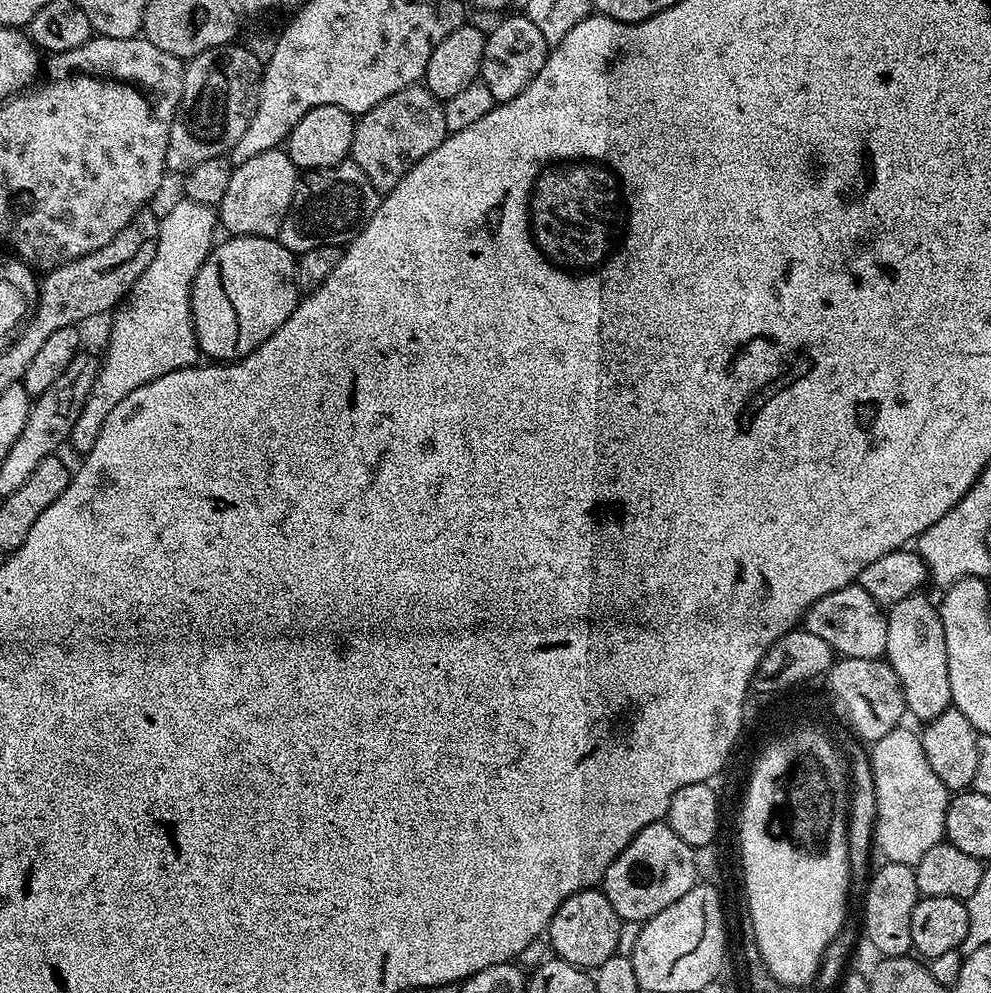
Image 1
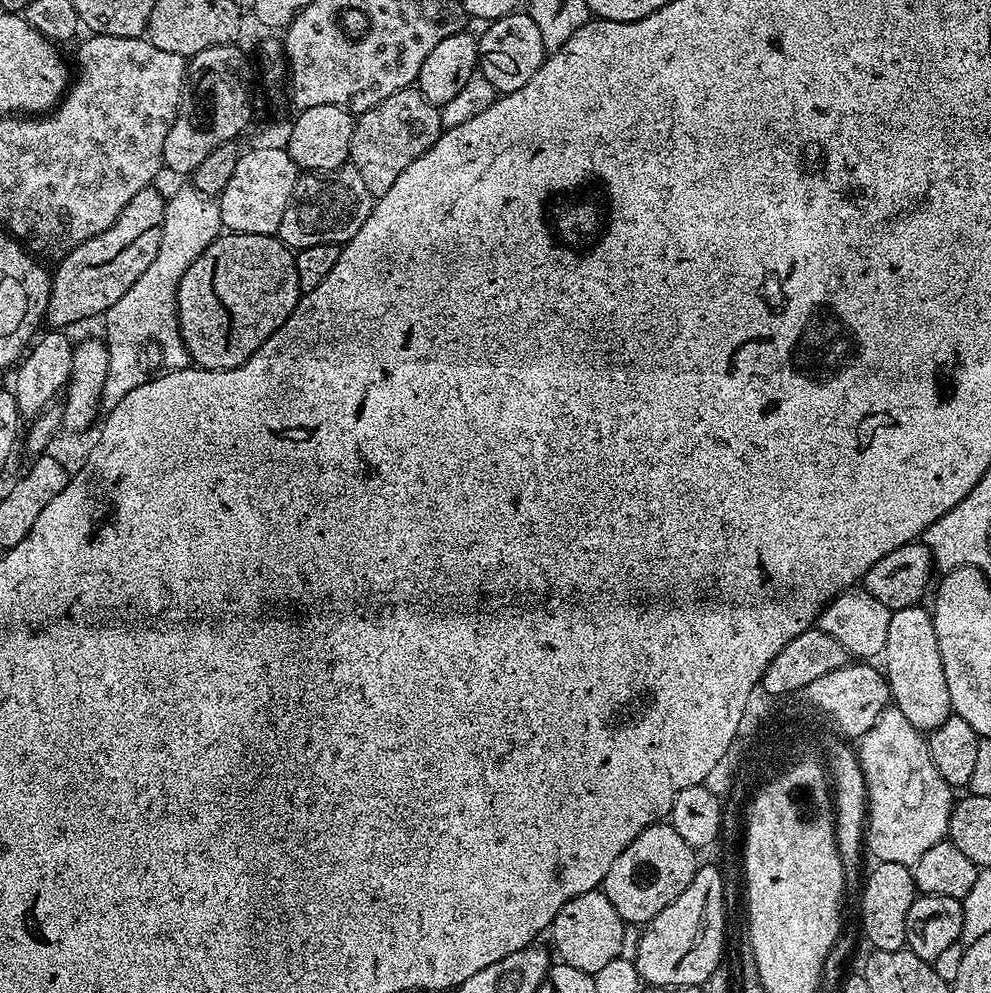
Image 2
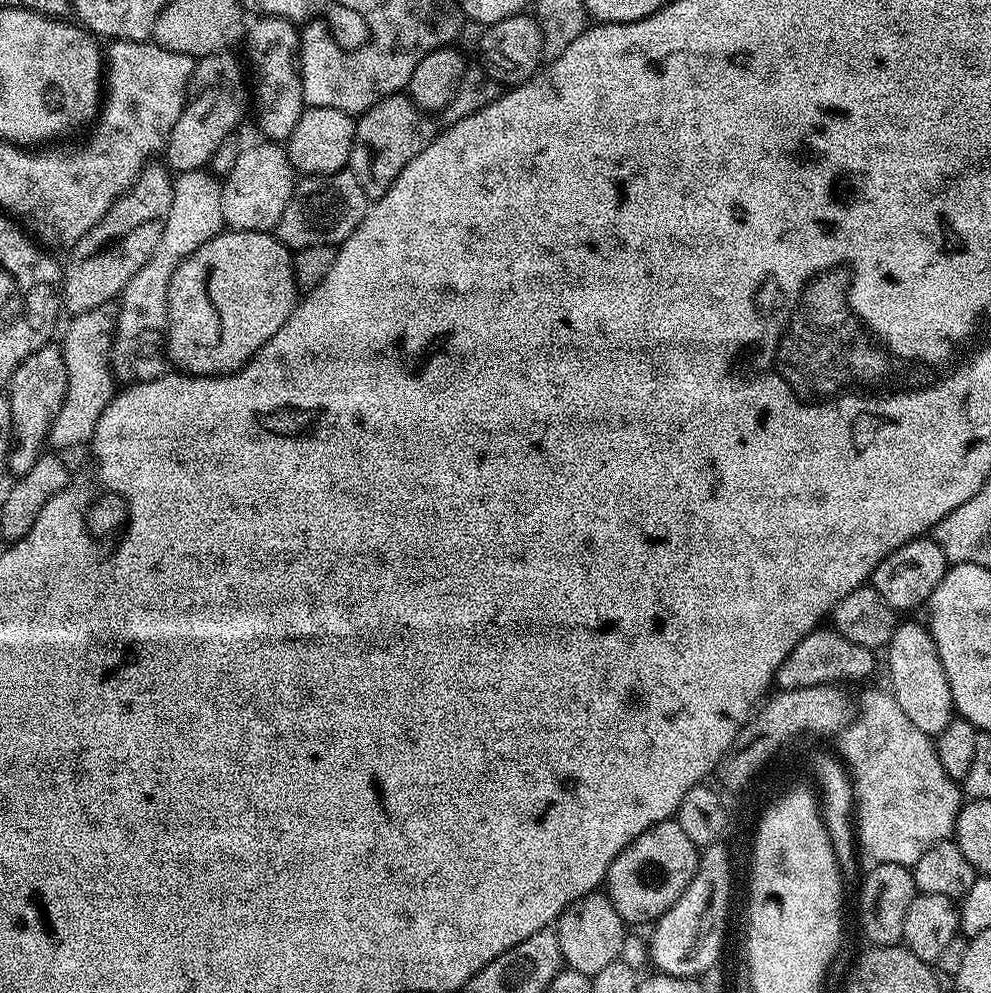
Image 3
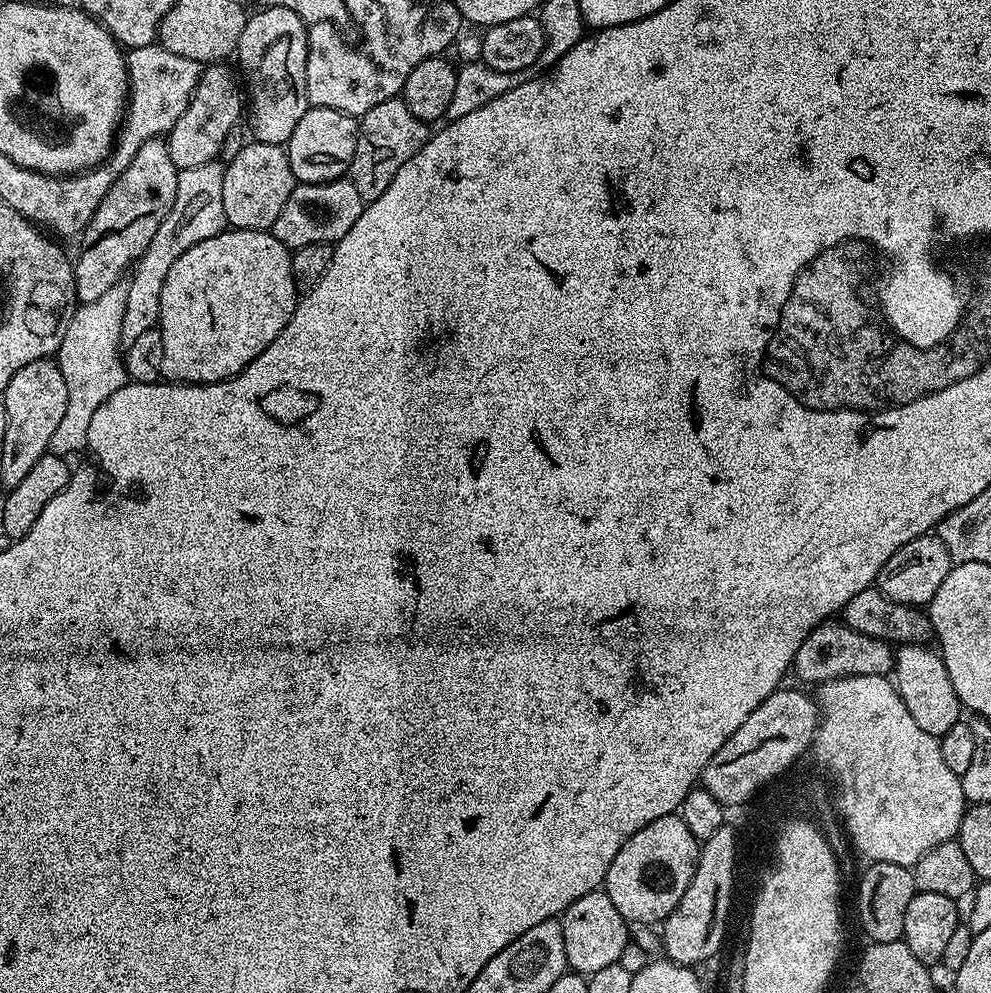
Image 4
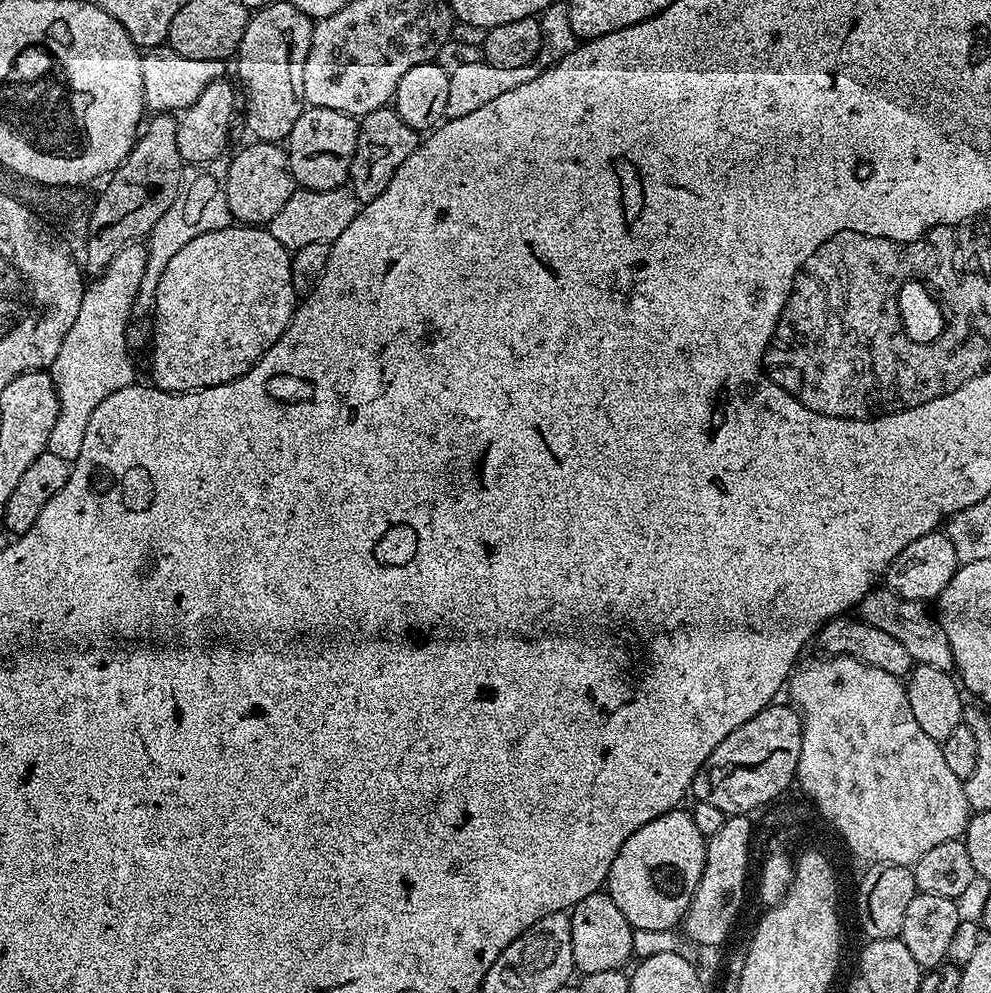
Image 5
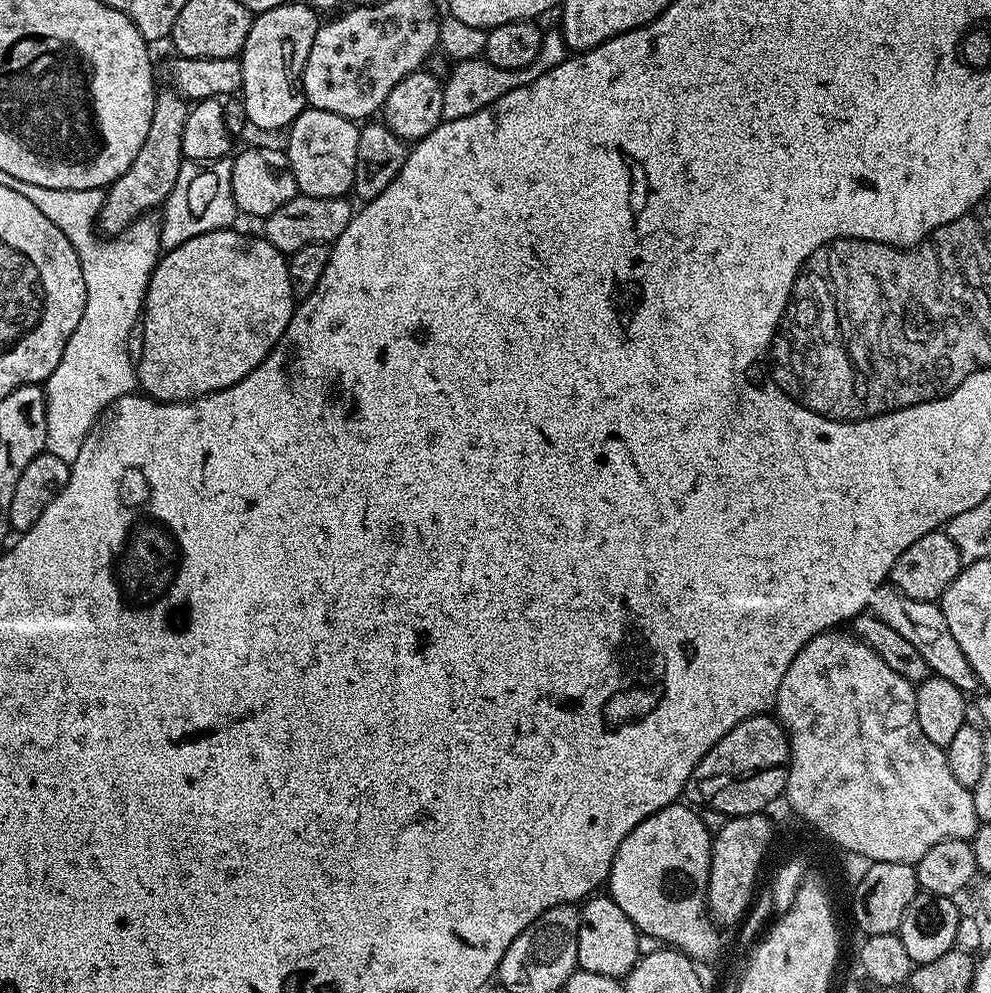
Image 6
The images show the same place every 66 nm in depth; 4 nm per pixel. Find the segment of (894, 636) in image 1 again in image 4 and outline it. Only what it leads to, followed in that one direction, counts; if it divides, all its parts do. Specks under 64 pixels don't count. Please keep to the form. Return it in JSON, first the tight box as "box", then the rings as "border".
{"box":[894,644,962,738],"border":[[[919,644],[897,647],[895,654],[894,683],[902,702],[906,702],[906,710],[910,710],[914,722],[918,722],[918,726],[922,726],[926,734],[937,738],[944,736],[950,726],[959,724],[962,720],[962,705],[954,690],[954,682],[950,682],[944,661],[933,649],[931,652],[928,646]]]}

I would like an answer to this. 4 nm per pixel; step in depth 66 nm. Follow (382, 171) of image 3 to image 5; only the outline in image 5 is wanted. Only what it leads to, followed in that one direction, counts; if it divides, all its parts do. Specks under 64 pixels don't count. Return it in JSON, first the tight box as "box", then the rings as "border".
{"box":[348,106,421,202],"border":[[[385,106],[378,110],[370,110],[370,114],[359,117],[354,158],[348,171],[350,187],[357,200],[367,202],[378,198],[378,194],[382,194],[382,190],[390,186],[394,174],[398,174],[398,166],[402,166],[402,162],[406,162],[406,158],[414,154],[421,139],[421,133],[402,122],[395,107]]]}

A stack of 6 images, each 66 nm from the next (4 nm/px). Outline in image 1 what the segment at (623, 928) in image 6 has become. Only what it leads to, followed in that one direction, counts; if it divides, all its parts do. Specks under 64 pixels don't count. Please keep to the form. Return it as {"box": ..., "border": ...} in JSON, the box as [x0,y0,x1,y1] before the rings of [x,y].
{"box":[546,891,621,970],"border":[[[603,891],[579,892],[566,898],[566,902],[558,906],[551,922],[548,923],[546,939],[551,951],[559,959],[585,970],[597,970],[608,958],[617,955],[621,923],[620,916],[614,910],[614,906],[610,906]]]}

